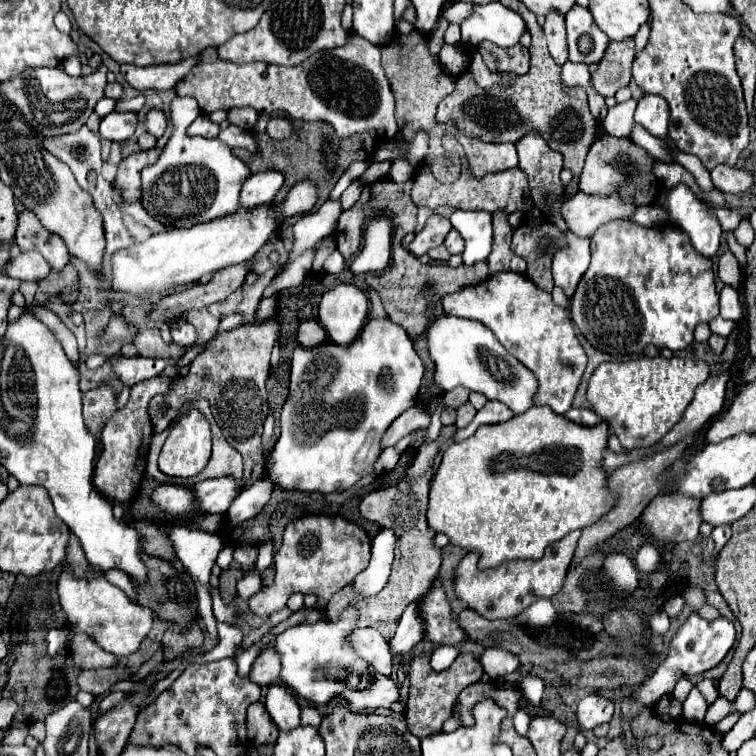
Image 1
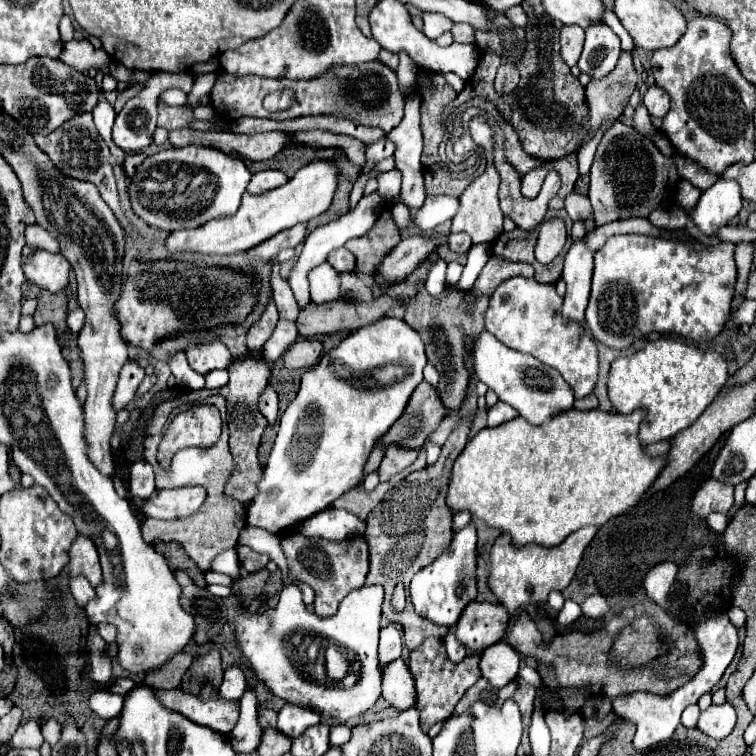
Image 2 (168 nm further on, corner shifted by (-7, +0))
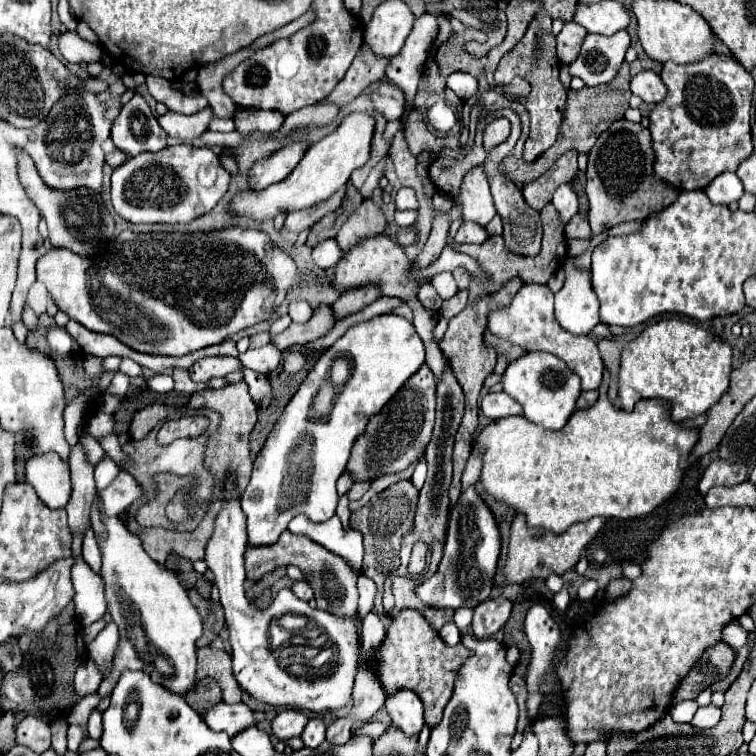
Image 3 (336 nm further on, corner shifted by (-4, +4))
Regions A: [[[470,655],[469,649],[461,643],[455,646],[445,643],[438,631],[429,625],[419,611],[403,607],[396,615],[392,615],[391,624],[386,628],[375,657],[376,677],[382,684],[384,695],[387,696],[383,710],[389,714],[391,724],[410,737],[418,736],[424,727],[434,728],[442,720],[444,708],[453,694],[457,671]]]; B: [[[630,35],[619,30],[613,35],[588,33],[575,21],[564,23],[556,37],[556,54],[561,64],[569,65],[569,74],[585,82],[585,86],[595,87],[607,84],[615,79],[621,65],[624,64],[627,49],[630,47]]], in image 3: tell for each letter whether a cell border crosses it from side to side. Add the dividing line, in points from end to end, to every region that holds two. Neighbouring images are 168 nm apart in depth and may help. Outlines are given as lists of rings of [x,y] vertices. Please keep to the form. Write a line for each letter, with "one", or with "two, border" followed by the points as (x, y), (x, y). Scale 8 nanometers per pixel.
A: two, border (387, 696), (394, 691), (410, 689), (420, 699), (426, 726)
B: two, border (587, 32), (578, 55), (570, 65)

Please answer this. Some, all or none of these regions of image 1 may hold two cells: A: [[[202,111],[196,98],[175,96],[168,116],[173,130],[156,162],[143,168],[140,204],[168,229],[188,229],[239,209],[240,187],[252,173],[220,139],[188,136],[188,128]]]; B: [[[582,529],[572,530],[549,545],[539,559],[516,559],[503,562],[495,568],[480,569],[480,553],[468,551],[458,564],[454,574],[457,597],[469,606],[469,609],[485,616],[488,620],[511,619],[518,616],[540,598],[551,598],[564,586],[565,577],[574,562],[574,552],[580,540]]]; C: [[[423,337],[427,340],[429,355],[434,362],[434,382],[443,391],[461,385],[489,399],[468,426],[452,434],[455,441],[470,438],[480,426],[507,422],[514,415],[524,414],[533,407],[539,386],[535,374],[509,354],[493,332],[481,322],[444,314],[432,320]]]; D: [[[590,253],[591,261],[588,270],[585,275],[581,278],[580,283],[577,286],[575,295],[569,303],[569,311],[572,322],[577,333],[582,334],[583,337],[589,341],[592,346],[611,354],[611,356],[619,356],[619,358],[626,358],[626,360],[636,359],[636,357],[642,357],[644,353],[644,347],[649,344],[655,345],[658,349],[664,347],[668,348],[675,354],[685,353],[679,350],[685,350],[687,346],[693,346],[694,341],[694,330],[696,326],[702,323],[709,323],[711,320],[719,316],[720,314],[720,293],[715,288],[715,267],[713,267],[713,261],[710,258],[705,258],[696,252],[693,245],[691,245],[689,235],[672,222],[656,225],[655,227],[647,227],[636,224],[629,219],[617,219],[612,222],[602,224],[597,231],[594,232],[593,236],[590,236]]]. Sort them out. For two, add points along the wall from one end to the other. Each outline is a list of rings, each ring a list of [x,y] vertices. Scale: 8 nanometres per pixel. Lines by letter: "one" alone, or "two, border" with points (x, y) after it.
A: one
B: one
C: two, border (489, 400), (497, 399), (514, 414)
D: one

